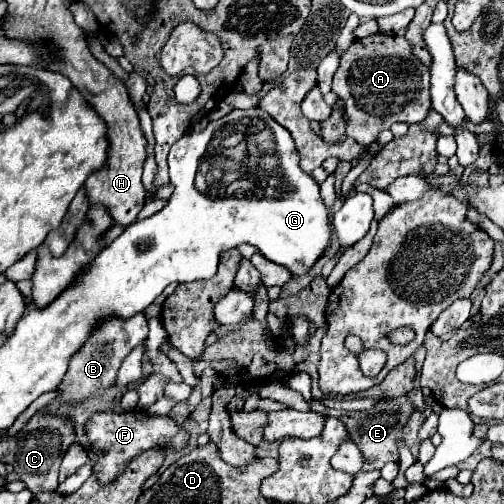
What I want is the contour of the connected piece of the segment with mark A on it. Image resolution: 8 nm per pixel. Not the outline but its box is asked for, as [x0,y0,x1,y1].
[332,35,430,145]

